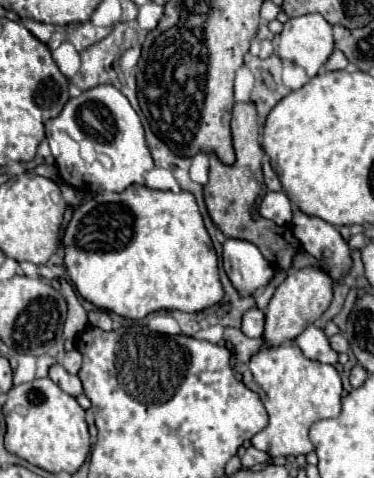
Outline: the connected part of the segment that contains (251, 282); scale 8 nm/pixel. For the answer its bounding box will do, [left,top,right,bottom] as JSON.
[223,239,275,297]

